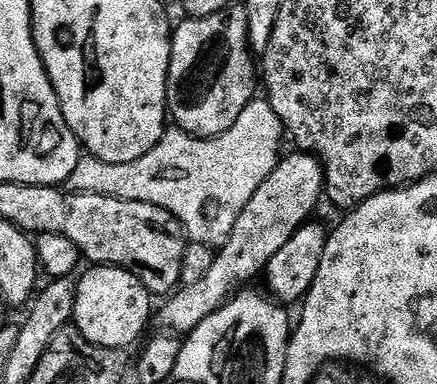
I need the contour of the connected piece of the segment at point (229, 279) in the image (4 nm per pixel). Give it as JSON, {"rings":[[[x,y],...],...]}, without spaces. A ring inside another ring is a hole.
{"rings":[[[295,152],[281,157],[280,163],[258,184],[258,192],[250,196],[250,204],[242,208],[242,216],[234,220],[234,232],[219,247],[214,264],[210,264],[206,276],[189,286],[181,285],[167,299],[164,307],[159,307],[158,322],[165,331],[177,336],[191,334],[206,316],[218,312],[228,303],[233,294],[245,289],[256,277],[263,275],[268,269],[270,260],[282,252],[282,248],[290,241],[290,236],[298,232],[313,217],[320,198],[326,194],[324,163],[315,154]]]}

